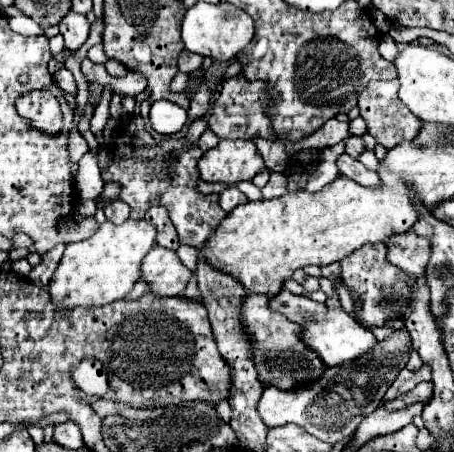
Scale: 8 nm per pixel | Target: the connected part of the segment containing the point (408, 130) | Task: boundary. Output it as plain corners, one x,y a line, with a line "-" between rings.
370,81
364,93
358,99
358,109
362,119
368,125
368,133
386,149
392,149
396,143
404,139
412,139
418,135
422,121
410,113
410,109
398,99
398,81

